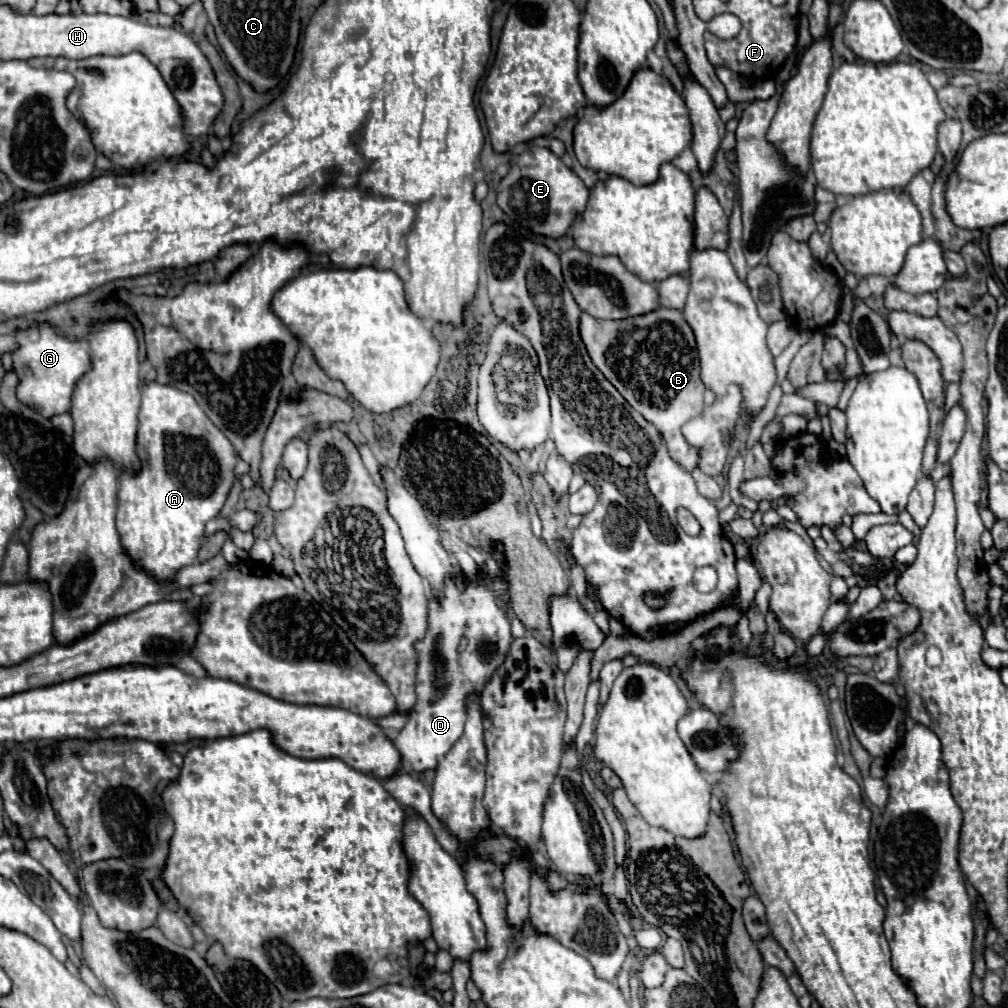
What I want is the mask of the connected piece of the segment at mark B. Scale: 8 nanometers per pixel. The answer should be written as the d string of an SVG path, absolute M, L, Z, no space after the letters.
M658 308L650 314L626 320L594 320L582 312L580 336L592 362L612 382L612 386L652 422L662 434L670 456L688 472L698 466L700 454L686 442L680 428L702 414L704 384L700 380L700 362L692 328L680 310Z

